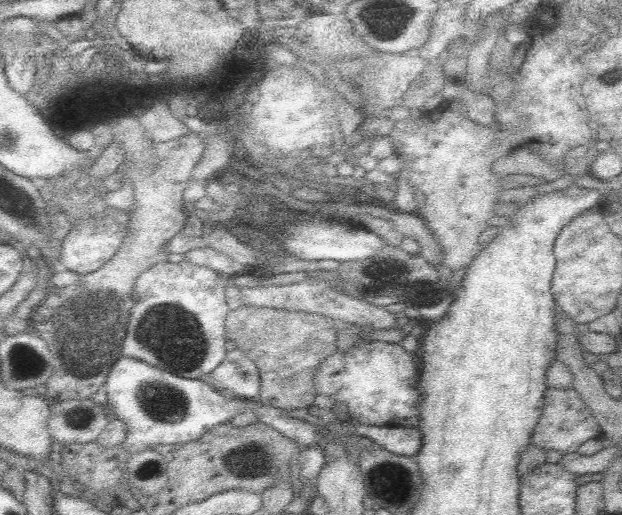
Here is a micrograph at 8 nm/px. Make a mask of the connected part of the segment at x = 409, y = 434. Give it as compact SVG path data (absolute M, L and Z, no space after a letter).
M358 423L353 425L353 435L365 437L389 453L405 457L416 456L422 444L422 433L418 426L403 427L398 424L374 426Z

